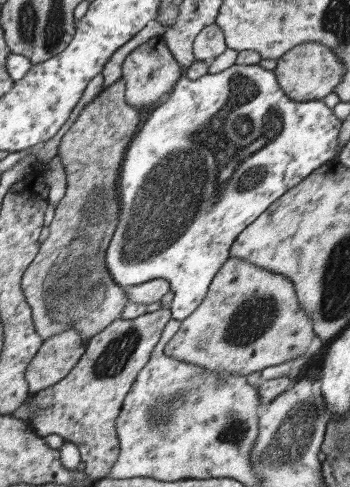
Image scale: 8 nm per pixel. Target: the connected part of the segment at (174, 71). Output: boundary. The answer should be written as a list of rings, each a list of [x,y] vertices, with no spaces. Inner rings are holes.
[[[153,36],[151,40],[137,46],[122,64],[122,77],[125,86],[125,102],[137,109],[150,110],[169,94],[177,82],[182,78],[184,70],[182,66],[169,55],[169,51],[162,47],[162,36]]]

